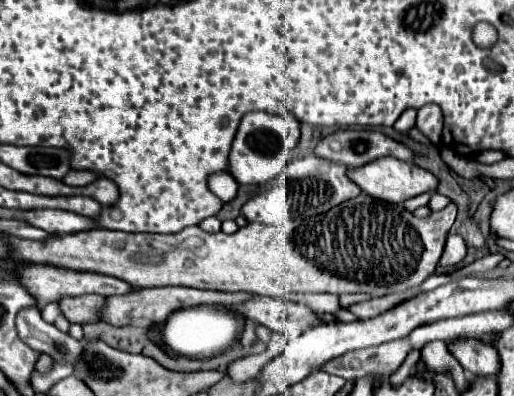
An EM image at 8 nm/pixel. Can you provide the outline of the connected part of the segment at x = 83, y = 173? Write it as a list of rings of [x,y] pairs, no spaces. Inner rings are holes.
[[[79,169],[79,171],[71,171],[71,175],[65,175],[63,183],[67,185],[87,185],[95,179],[99,179],[101,175],[97,175],[95,171],[89,171],[89,169]]]

